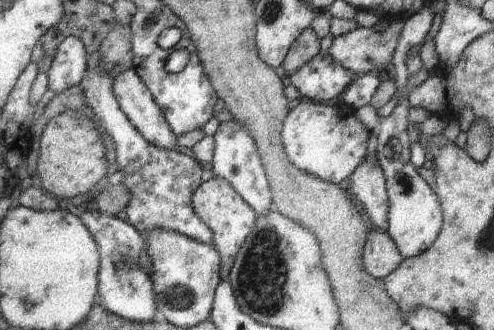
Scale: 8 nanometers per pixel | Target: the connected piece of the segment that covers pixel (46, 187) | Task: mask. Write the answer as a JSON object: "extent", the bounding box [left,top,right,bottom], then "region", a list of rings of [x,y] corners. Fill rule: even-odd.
{"extent":[35,111,108,202],"region":[[[66,111],[48,123],[40,140],[35,175],[36,183],[45,193],[50,193],[63,202],[76,196],[88,197],[88,193],[102,187],[107,178],[106,173],[108,173],[106,149],[98,127],[88,117],[86,111]]]}

